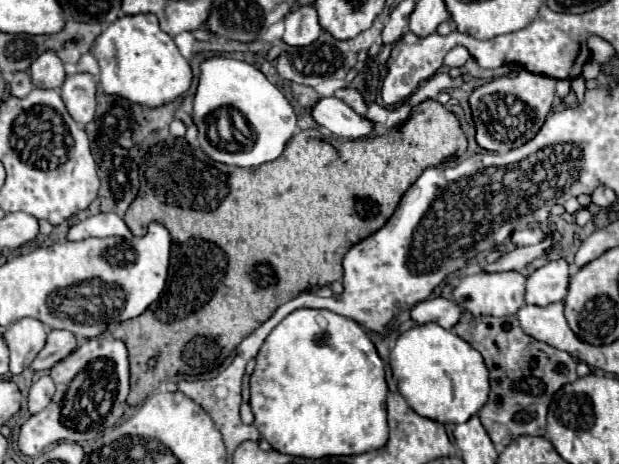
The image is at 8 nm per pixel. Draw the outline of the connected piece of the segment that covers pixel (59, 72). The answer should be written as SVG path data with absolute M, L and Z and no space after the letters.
M53 50L43 52L29 68L29 74L33 78L33 84L37 88L59 88L65 80L63 62Z

